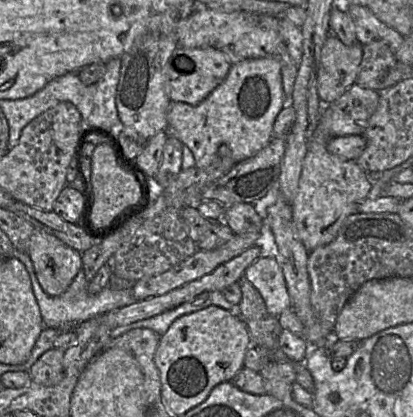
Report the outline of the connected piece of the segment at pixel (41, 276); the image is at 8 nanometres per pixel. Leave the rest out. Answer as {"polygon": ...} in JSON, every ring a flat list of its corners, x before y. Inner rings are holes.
{"polygon":[[37,229,29,239,28,255,41,287,50,296,63,294,82,269,80,252]]}

